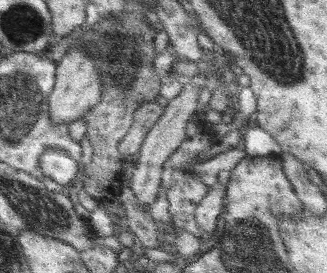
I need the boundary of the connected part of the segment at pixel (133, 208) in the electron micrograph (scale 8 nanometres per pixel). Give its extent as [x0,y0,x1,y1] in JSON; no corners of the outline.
[118,186,159,248]

